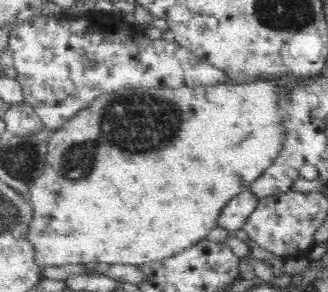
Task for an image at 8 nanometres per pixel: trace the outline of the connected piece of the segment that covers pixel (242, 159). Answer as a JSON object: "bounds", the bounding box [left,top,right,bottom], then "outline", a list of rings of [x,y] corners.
{"bounds":[28,78,282,267],"outline":[[[226,78],[224,83],[211,87],[181,87],[181,89],[136,90],[127,89],[123,93],[104,94],[95,99],[87,108],[83,108],[67,123],[63,124],[48,143],[48,152],[45,158],[43,172],[30,187],[32,205],[32,220],[28,230],[29,242],[44,266],[59,267],[66,264],[92,264],[95,262],[143,264],[165,259],[167,256],[177,255],[180,251],[195,246],[200,240],[206,239],[210,232],[217,228],[218,217],[223,207],[242,193],[248,190],[251,183],[263,175],[263,171],[271,167],[282,143],[282,126],[278,113],[279,84],[276,80],[255,81],[236,85]]]}

